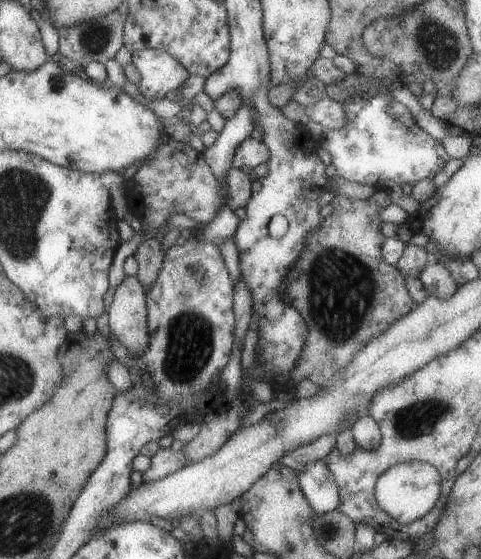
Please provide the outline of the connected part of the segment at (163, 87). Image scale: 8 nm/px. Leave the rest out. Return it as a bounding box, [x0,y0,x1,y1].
[132,49,190,100]

